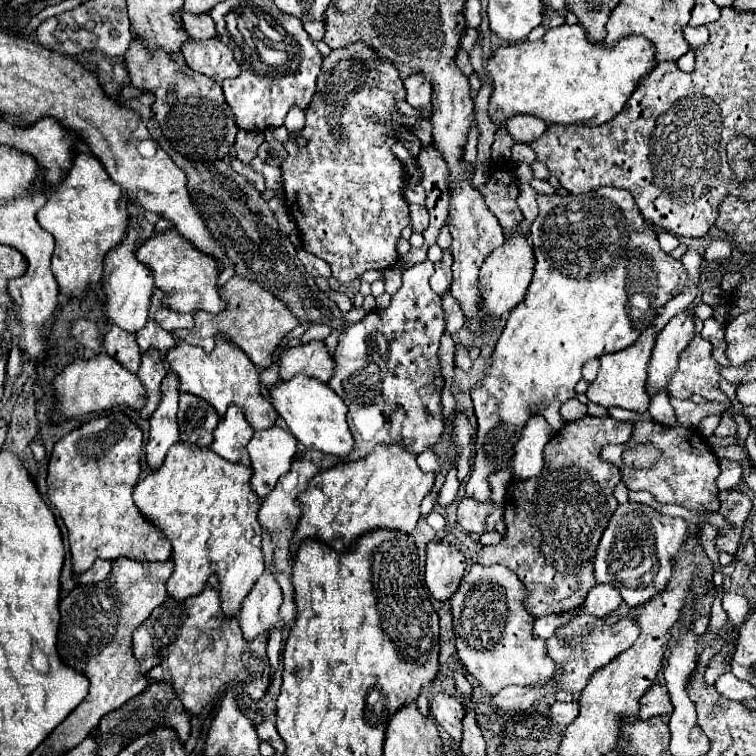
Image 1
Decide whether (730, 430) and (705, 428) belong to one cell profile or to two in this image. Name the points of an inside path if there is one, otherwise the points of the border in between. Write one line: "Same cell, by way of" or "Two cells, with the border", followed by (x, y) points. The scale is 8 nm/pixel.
Two cells, with the border (714, 434), (714, 429), (716, 429), (716, 427), (718, 427), (718, 425), (720, 424), (722, 414)

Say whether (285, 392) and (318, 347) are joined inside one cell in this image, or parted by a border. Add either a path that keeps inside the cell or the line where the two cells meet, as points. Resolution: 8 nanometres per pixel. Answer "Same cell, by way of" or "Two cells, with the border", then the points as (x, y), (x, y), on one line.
Two cells, with the border (280, 381), (289, 381), (300, 374), (328, 384)

